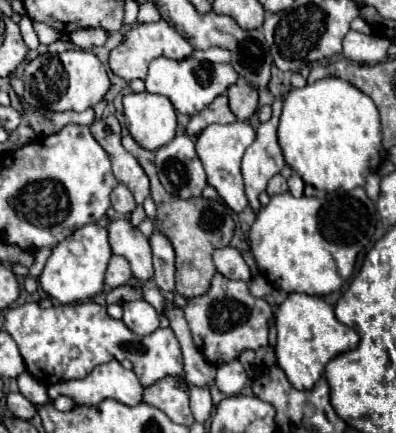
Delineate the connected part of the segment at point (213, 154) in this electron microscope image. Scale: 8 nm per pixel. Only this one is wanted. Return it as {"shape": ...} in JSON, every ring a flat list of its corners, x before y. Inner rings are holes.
{"shape":[[232,122,232,124,210,124,202,130,202,134,196,138,196,154,204,164,204,170,208,174,208,184,212,184,218,194,224,198,224,202,234,210,240,212,248,206,246,194,244,194,244,182,240,172,240,160,244,150,254,142,254,128,248,122]]}

